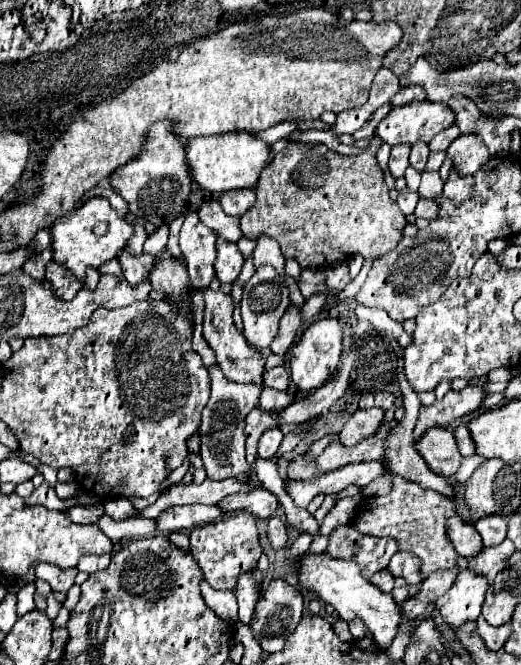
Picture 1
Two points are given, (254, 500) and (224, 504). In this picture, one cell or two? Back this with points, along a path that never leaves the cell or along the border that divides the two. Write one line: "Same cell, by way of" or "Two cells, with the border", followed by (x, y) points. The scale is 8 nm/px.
Same cell, by way of (239, 503)

